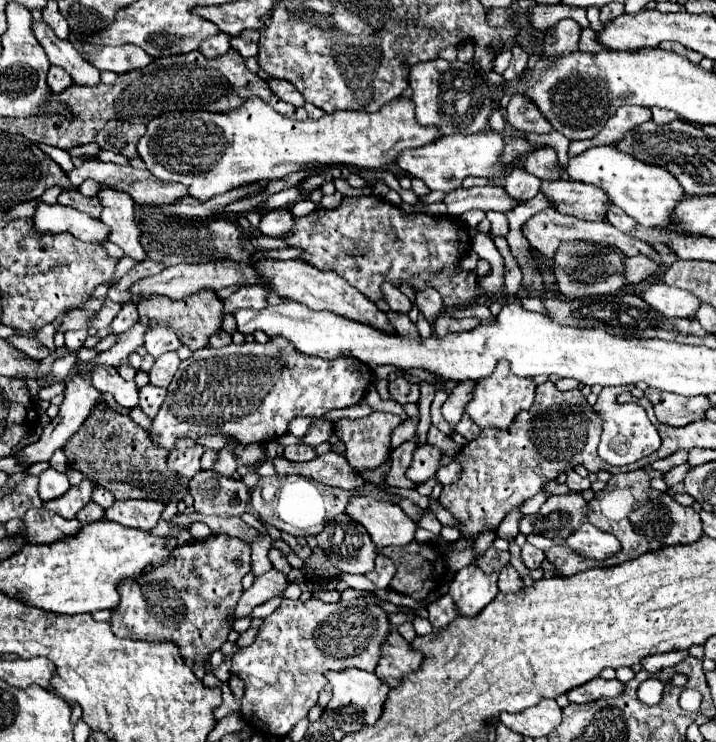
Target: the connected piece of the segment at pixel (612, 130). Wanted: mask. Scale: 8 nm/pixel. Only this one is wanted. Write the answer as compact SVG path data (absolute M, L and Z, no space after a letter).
M624 105L620 107L606 123L606 127L592 139L582 141L571 141L568 149L568 157L576 157L582 151L590 149L590 147L610 145L614 141L620 141L622 135L628 129L638 127L644 121L650 121L652 113L646 107L632 107L632 105Z

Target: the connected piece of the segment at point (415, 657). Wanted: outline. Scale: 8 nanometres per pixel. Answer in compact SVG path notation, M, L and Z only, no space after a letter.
M392 629L384 643L380 645L380 659L374 669L378 677L404 677L408 673L418 671L422 663L422 653L408 647L408 643L402 639L402 635Z

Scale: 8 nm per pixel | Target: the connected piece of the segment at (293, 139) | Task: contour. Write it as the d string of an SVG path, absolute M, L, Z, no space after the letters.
M250 97L244 101L242 107L230 109L224 113L212 111L172 111L164 113L148 123L148 131L138 143L138 155L146 163L146 169L160 181L176 181L186 185L188 195L206 201L214 195L226 193L230 189L256 183L256 181L272 181L284 179L288 173L300 169L330 167L330 165L348 165L358 169L382 169L384 165L392 163L398 157L398 151L424 147L438 141L442 133L436 127L422 127L414 117L414 101L406 97L392 99L390 103L382 105L376 113L366 111L336 111L326 113L320 119L306 119L298 121L294 117L282 117L270 109L258 97Z

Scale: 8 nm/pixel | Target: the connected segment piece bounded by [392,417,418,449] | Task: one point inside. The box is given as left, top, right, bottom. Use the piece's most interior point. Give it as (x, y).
(406, 431)

